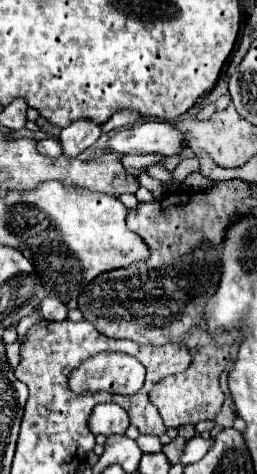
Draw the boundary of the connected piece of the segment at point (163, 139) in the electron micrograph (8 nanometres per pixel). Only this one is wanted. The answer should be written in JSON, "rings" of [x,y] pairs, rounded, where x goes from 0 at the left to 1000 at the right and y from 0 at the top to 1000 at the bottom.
{"rings":[[[564,255],[510,272],[471,272],[424,293],[424,314],[463,327],[696,327],[728,310],[720,285],[650,255]]]}

